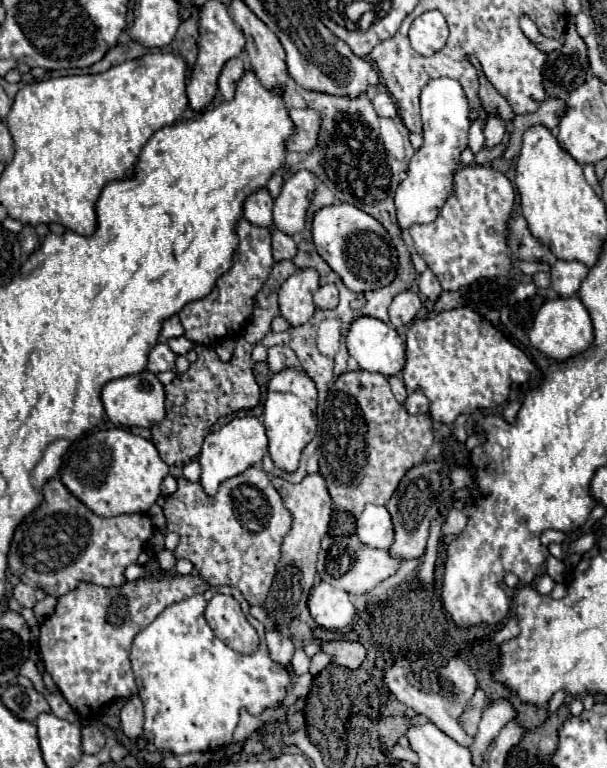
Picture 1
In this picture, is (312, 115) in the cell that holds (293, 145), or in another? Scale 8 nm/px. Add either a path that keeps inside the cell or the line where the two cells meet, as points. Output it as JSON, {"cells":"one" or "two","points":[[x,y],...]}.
{"cells":"one","points":[[305,143]]}

